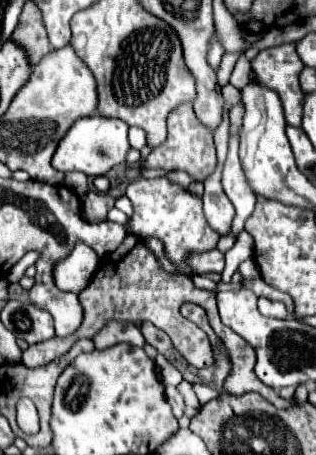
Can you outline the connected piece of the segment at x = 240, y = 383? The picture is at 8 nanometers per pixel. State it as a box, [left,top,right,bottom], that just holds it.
[206,311,292,409]

